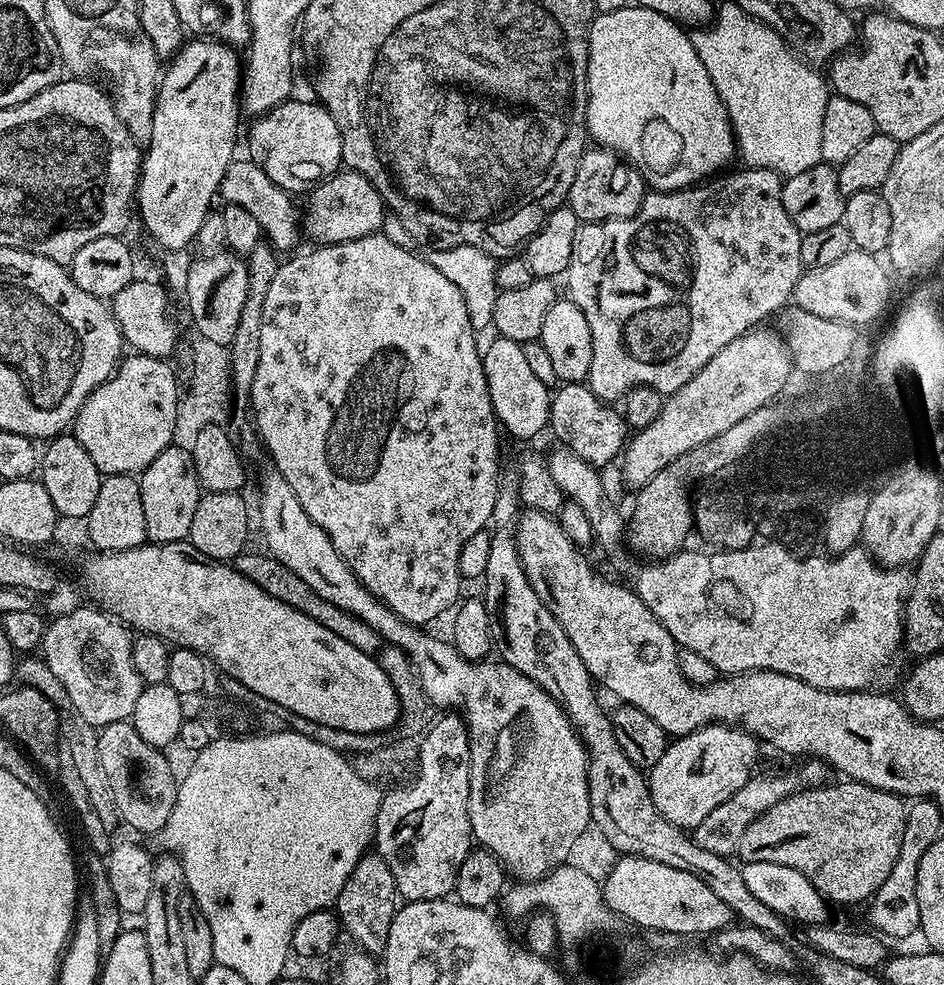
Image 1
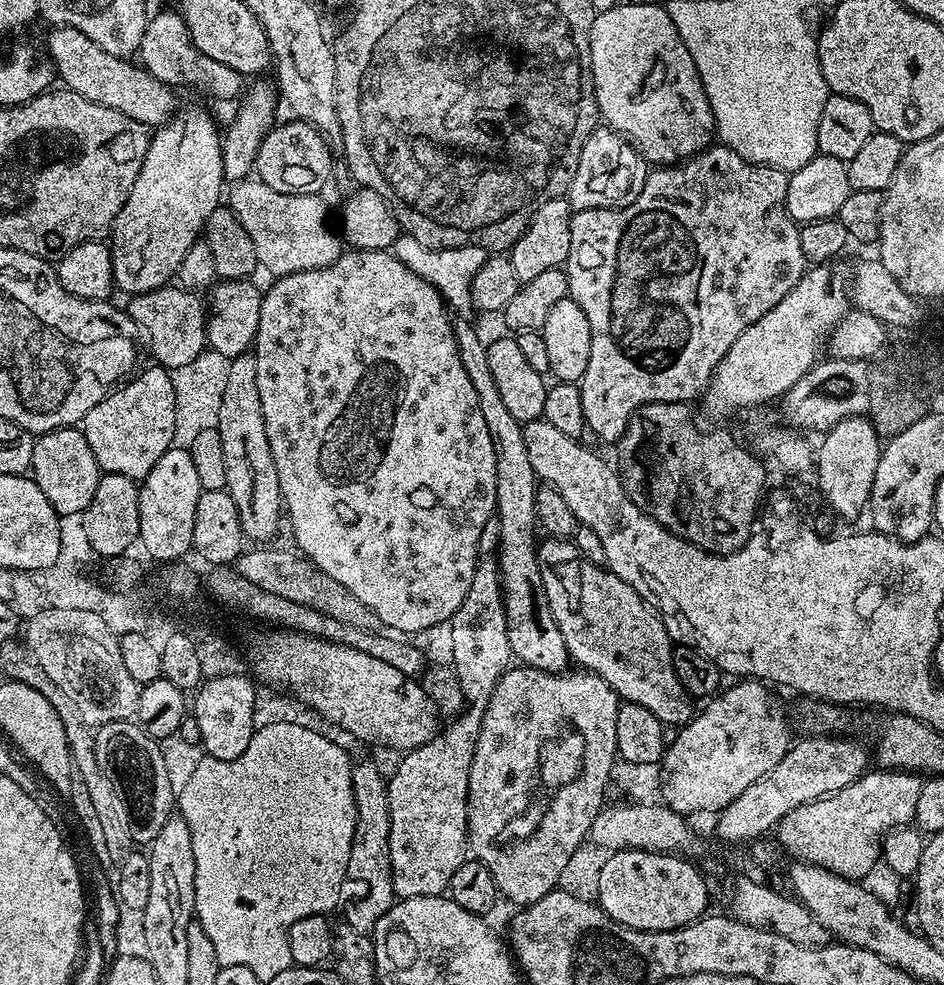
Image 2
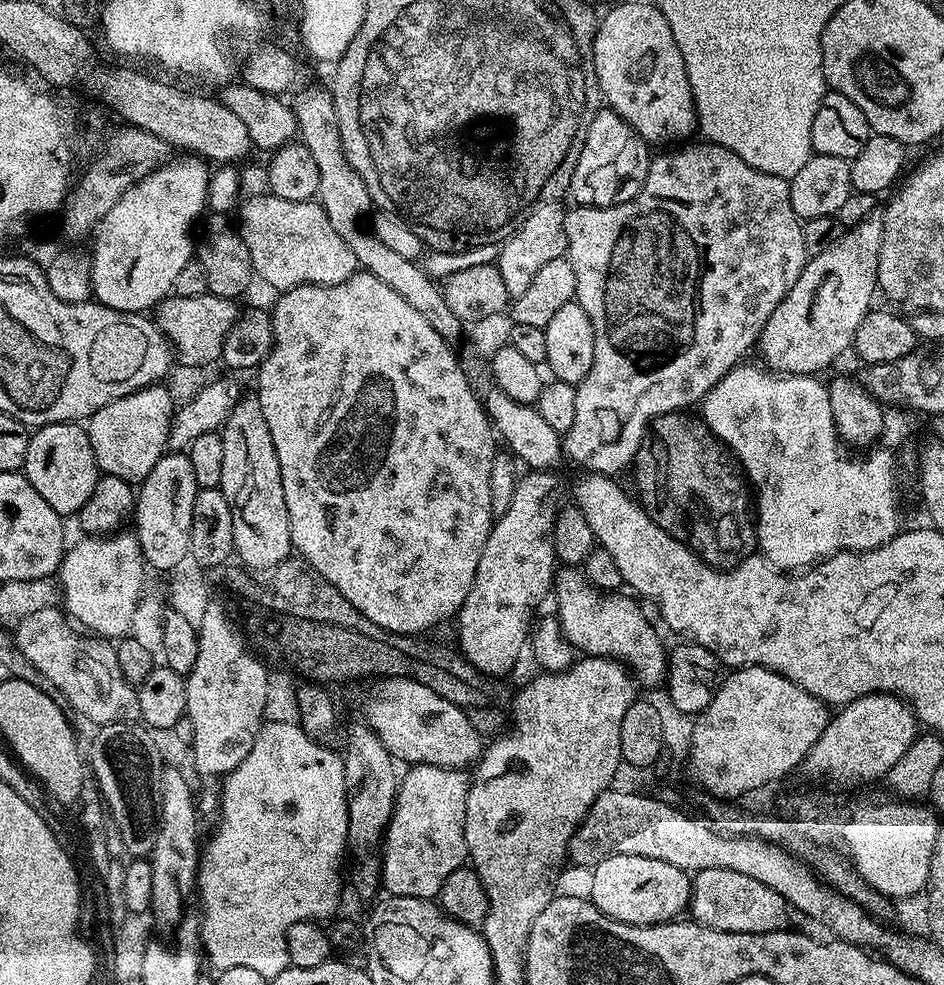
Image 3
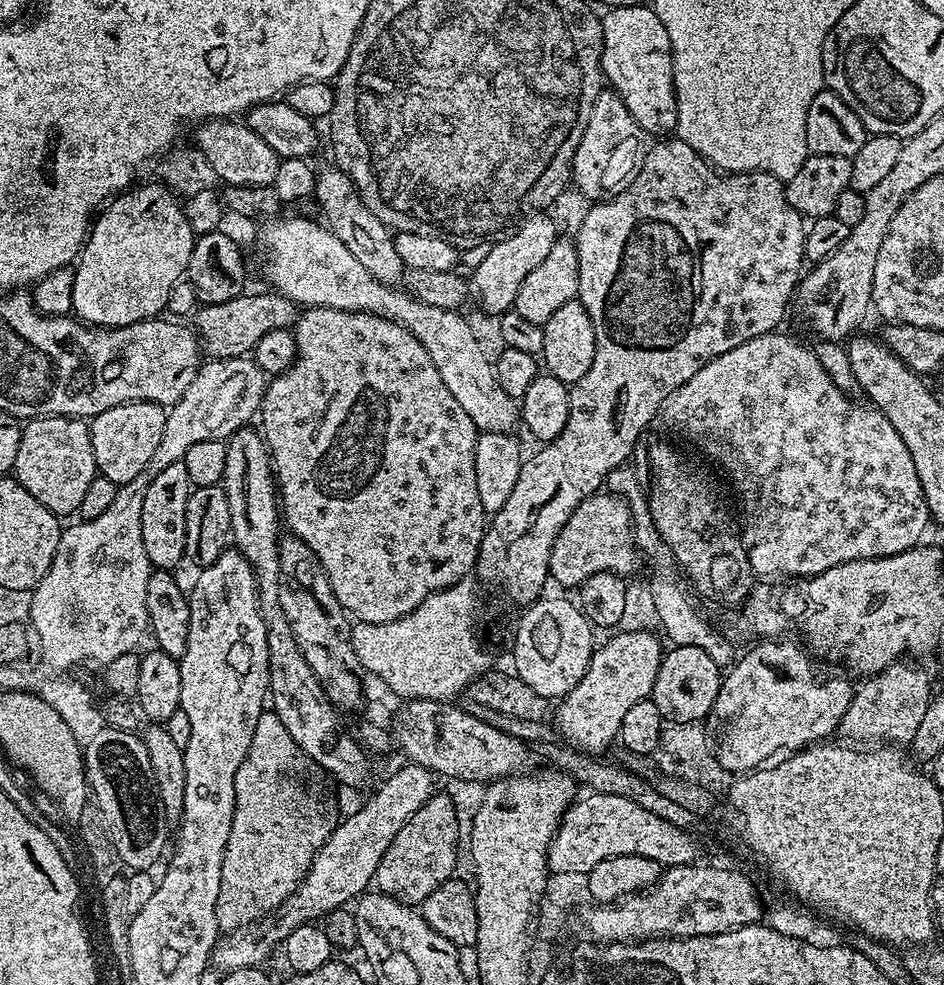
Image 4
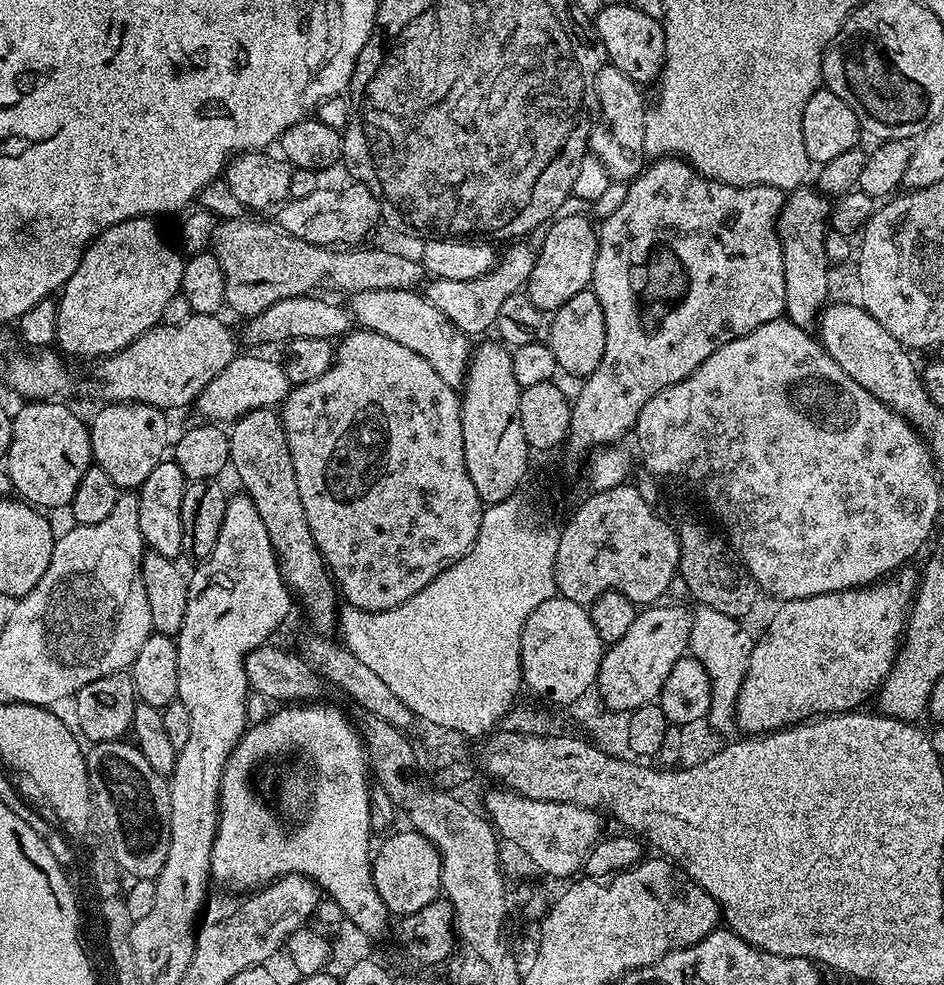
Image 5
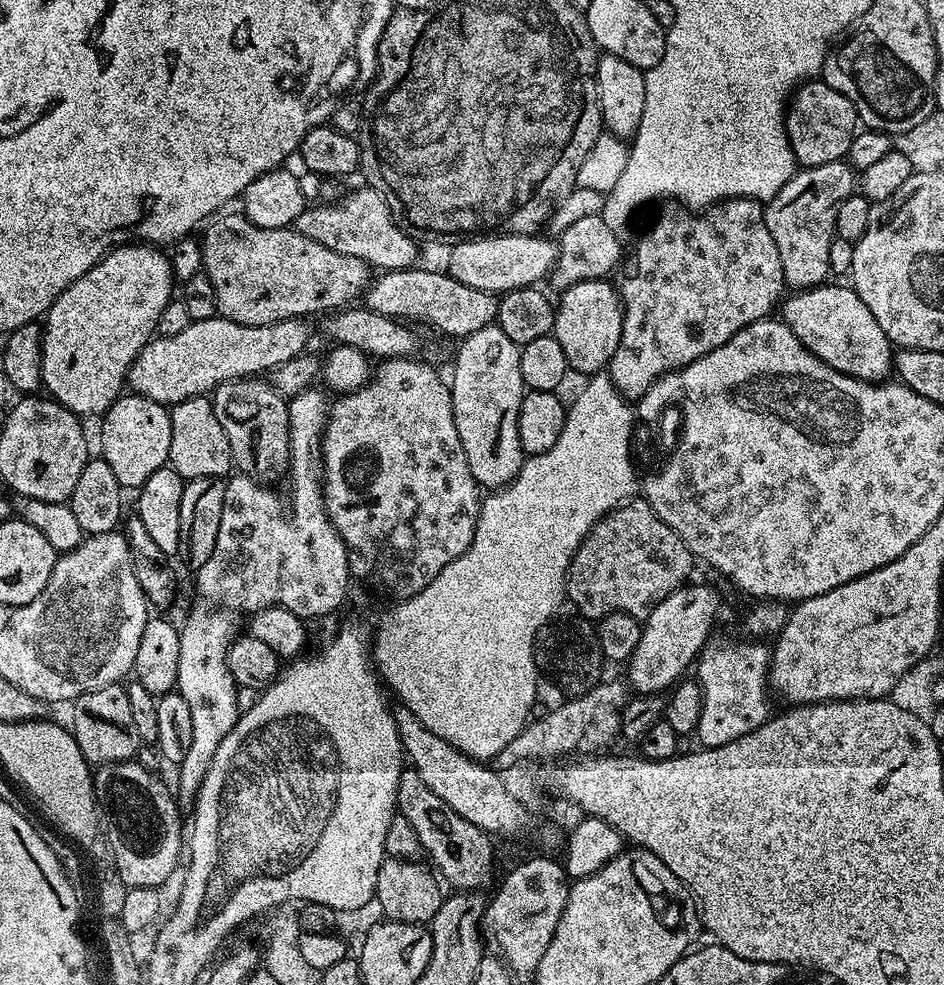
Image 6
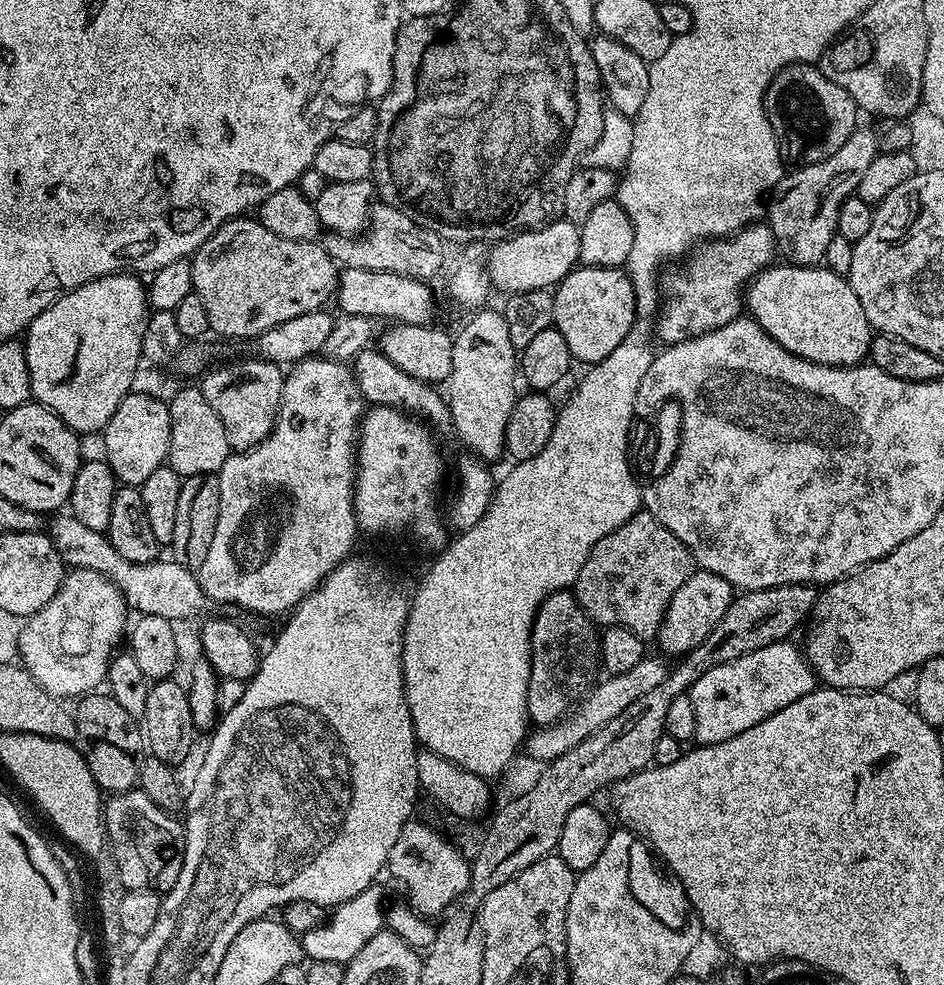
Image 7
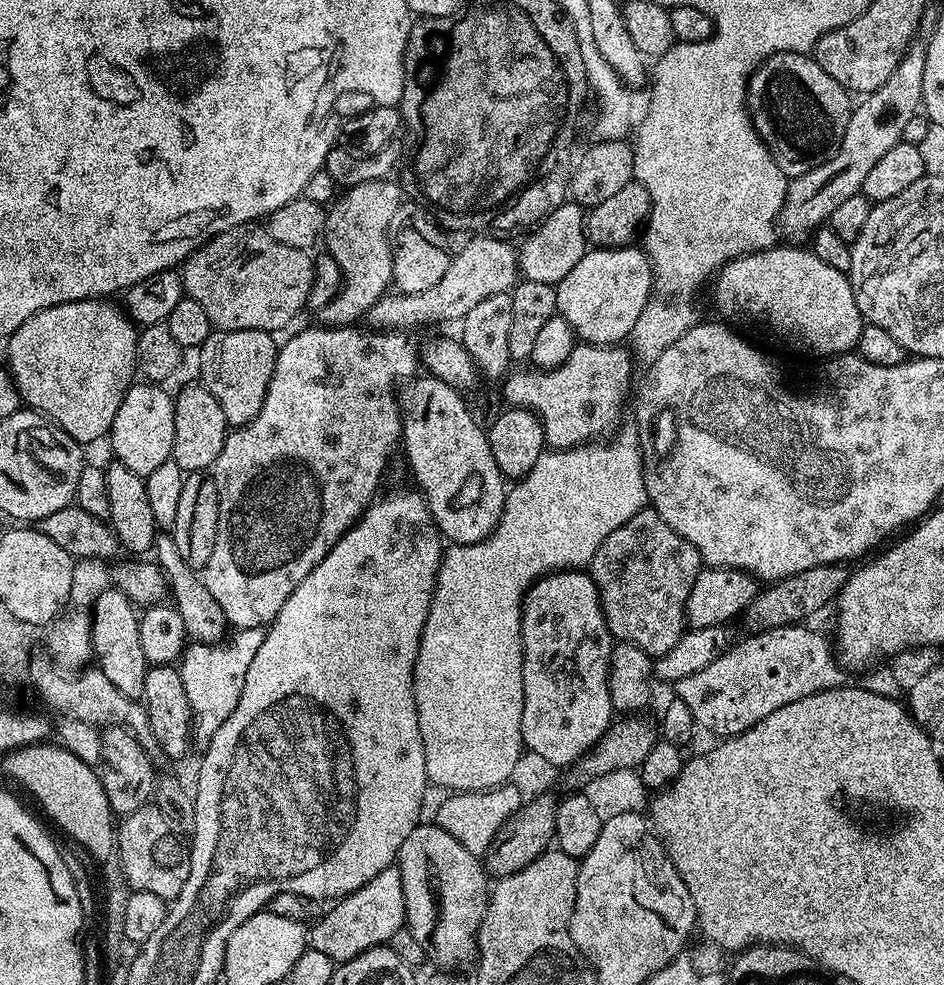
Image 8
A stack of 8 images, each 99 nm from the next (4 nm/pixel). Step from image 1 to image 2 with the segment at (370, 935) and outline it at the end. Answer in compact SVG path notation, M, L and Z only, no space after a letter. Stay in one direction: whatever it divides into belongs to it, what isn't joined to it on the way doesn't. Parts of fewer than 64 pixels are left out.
M364 760L361 762L353 763L352 765L352 789L354 790L354 802L356 803L356 825L354 826L354 842L350 842L350 862L346 866L346 878L340 887L341 893L353 892L356 897L349 902L344 908L344 916L346 919L347 927L359 928L361 930L375 929L376 924L389 910L392 909L394 901L397 899L396 891L392 888L392 867L390 866L390 798L388 797L388 782L385 773L380 773L380 768L372 760Z

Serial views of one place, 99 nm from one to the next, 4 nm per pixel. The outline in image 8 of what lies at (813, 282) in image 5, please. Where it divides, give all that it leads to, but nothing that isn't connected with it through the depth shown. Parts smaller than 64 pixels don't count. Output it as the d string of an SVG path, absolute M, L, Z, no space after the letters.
M913 42L909 44L908 52L902 58L898 70L894 70L894 74L890 74L890 78L886 78L886 82L882 86L878 86L878 90L867 93L861 99L864 100L861 104L859 101L853 107L850 122L846 122L846 134L842 134L842 146L834 154L834 158L830 158L822 166L814 166L814 170L810 170L806 174L789 179L786 198L782 202L782 210L778 221L779 231L782 233L783 239L784 236L788 239L785 241L789 245L807 245L811 241L813 232L834 214L834 209L841 202L846 202L846 198L857 195L863 189L866 174L870 174L872 167L882 159L882 154L886 154L886 150L894 150L894 146L901 143L906 122L909 122L910 118L914 118L921 111L924 103L922 74L926 70L927 54L927 43Z

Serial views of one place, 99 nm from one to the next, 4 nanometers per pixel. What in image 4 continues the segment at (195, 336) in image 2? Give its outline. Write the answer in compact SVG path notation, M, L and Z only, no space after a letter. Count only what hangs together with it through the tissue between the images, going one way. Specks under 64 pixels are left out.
M275 290L260 292L257 296L241 294L230 302L205 304L195 313L194 331L205 357L213 360L248 356L258 346L258 341L272 330L291 329L298 315L298 305Z

